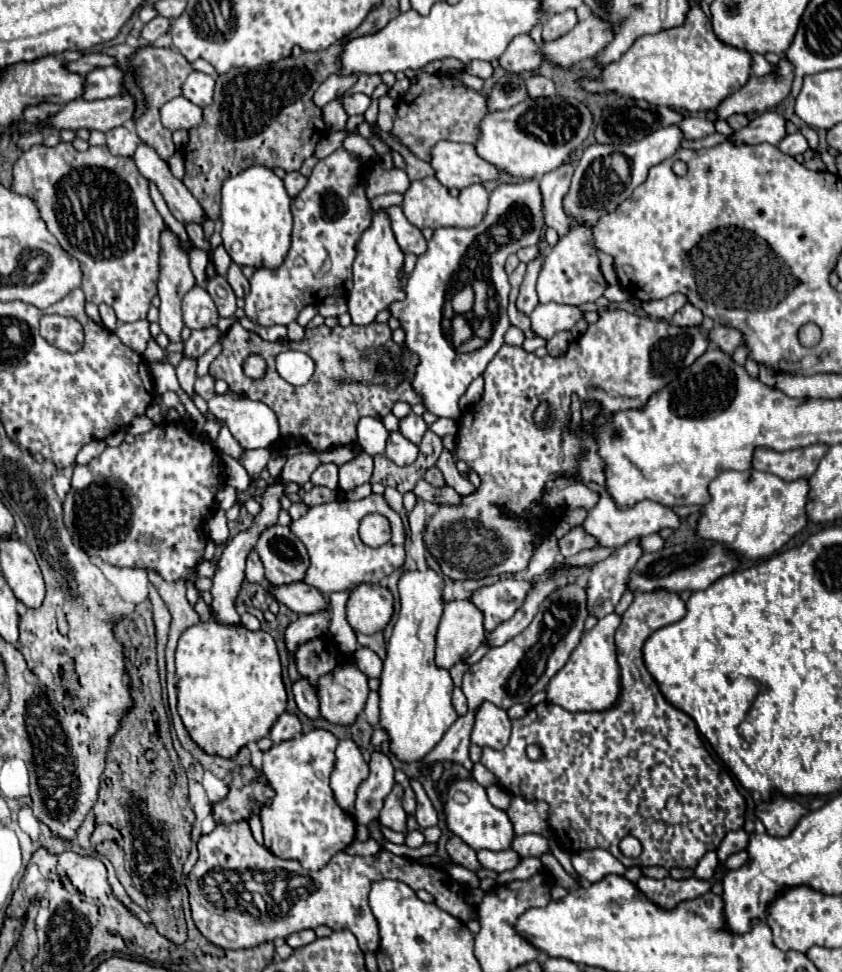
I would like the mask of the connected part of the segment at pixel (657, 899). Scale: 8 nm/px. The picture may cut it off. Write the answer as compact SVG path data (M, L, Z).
M642 876L636 882L636 888L640 888L640 892L652 904L656 904L658 908L672 910L672 908L676 908L684 900L694 900L694 898L706 894L710 890L712 882L714 880L702 882L702 880L696 880L696 878L688 878L688 880L674 880L674 878L654 880L654 878Z

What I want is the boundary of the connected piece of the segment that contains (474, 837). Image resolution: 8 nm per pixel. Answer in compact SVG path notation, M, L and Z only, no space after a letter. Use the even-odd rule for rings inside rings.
M460 780L456 782L456 786L450 790L448 798L446 798L446 808L444 808L444 814L446 814L446 826L452 834L464 838L464 842L468 842L468 846L472 846L474 850L508 850L512 840L514 840L514 830L512 830L512 822L508 822L508 814L504 810L498 810L496 806L492 806L488 802L488 796L486 796L486 790L476 784L474 780ZM456 792L462 792L468 796L468 802L466 804L458 804L452 796Z

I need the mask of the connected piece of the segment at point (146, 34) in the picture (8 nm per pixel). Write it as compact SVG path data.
M156 16L154 20L150 20L148 24L144 24L142 32L140 32L140 38L148 44L156 42L160 36L164 36L168 32L168 26L170 26L170 20L168 18L160 18Z

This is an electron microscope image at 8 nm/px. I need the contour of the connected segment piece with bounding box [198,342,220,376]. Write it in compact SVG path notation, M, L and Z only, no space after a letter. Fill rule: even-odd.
M216 342L212 348L208 348L200 358L198 358L198 376L208 374L208 366L210 362L220 354L220 342Z

